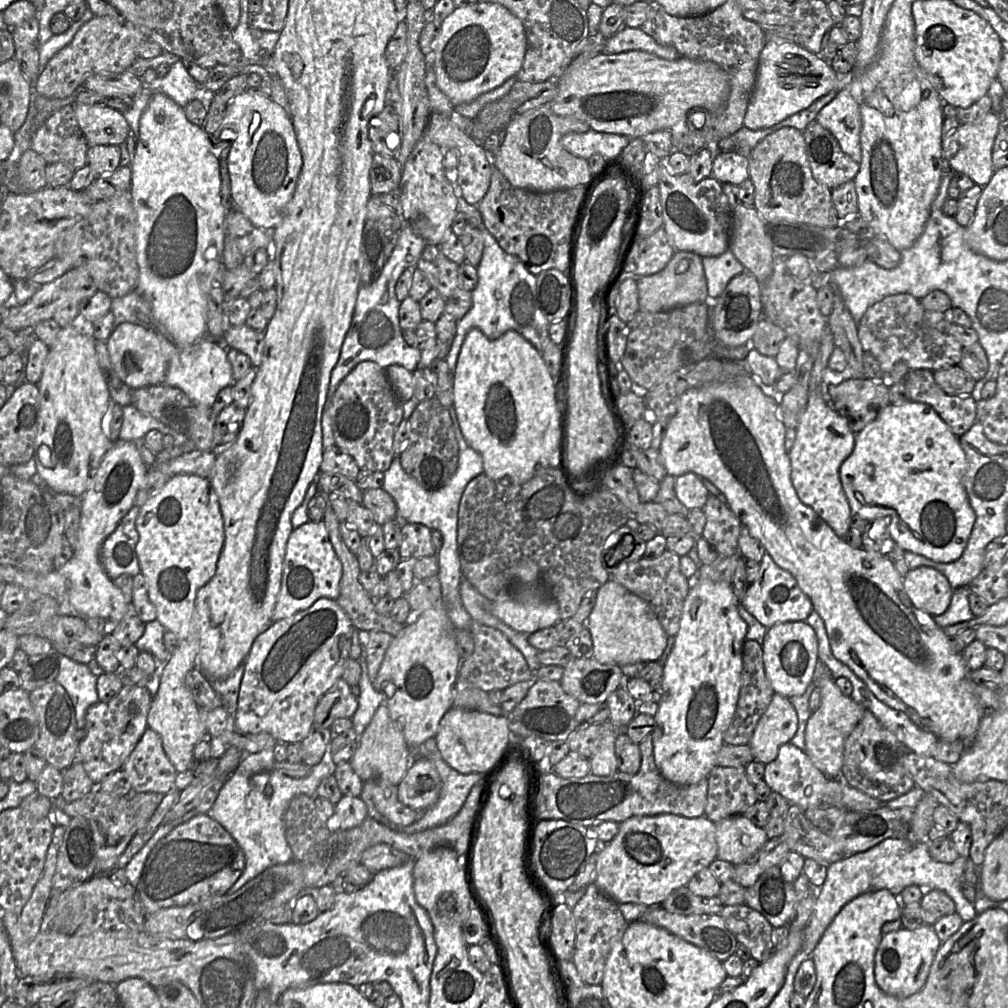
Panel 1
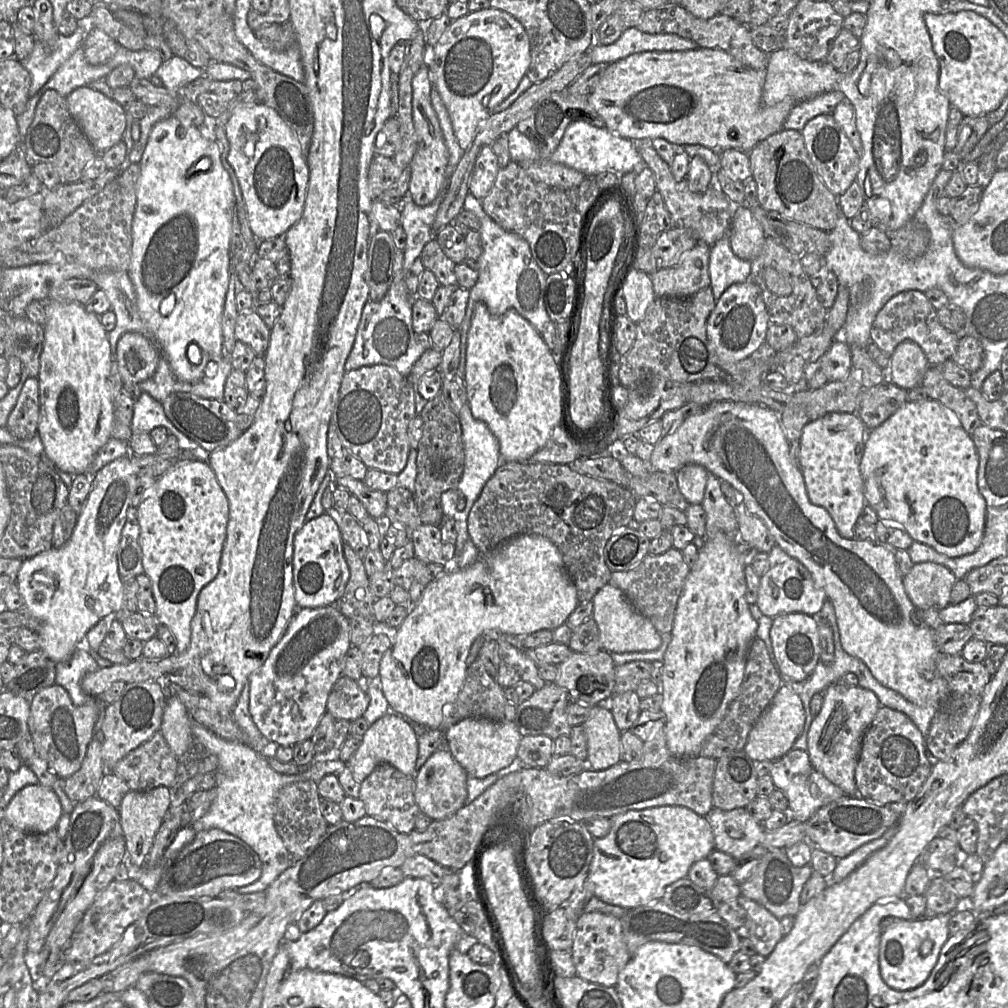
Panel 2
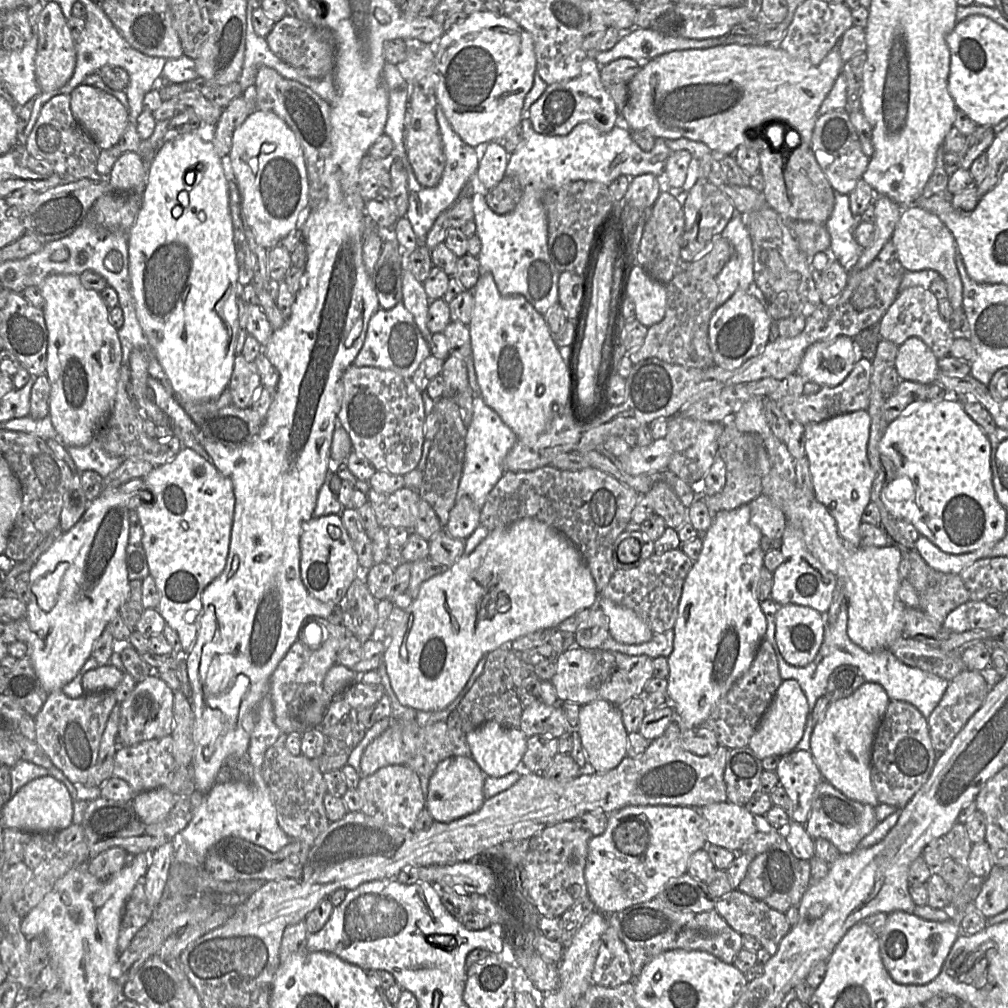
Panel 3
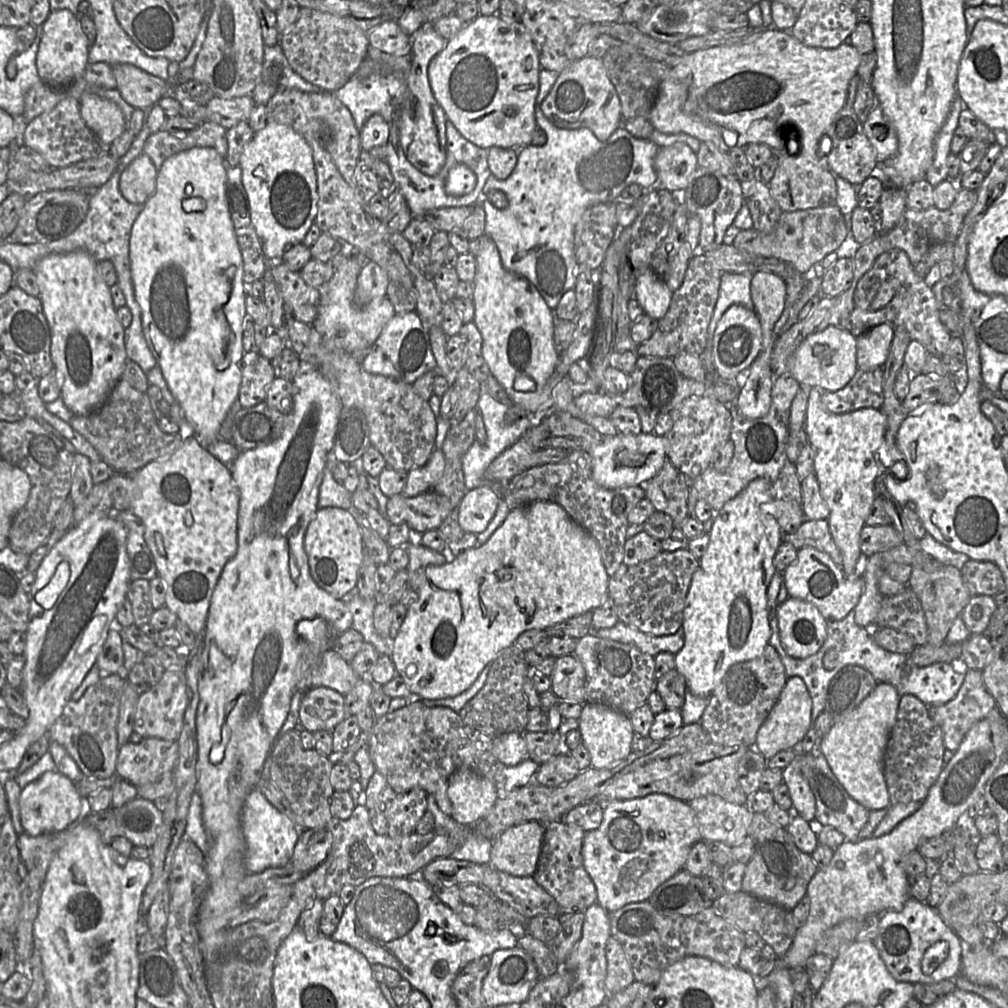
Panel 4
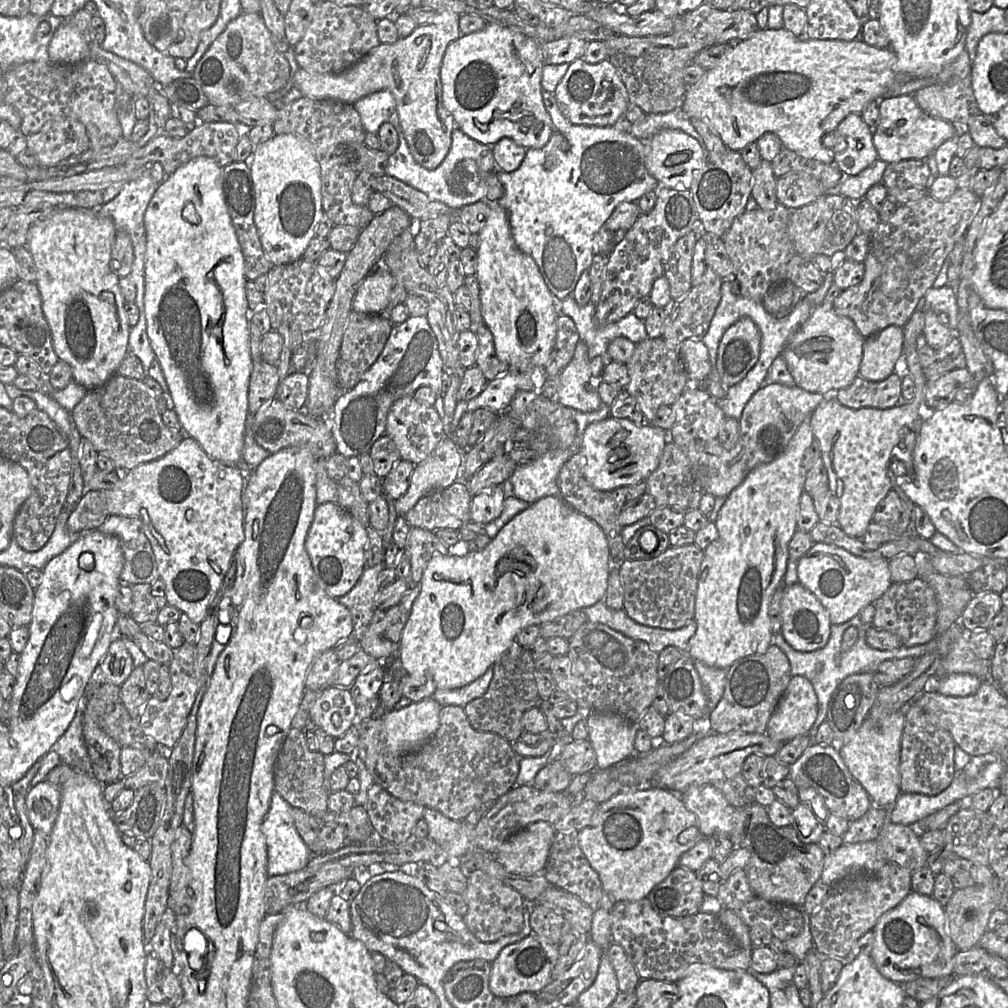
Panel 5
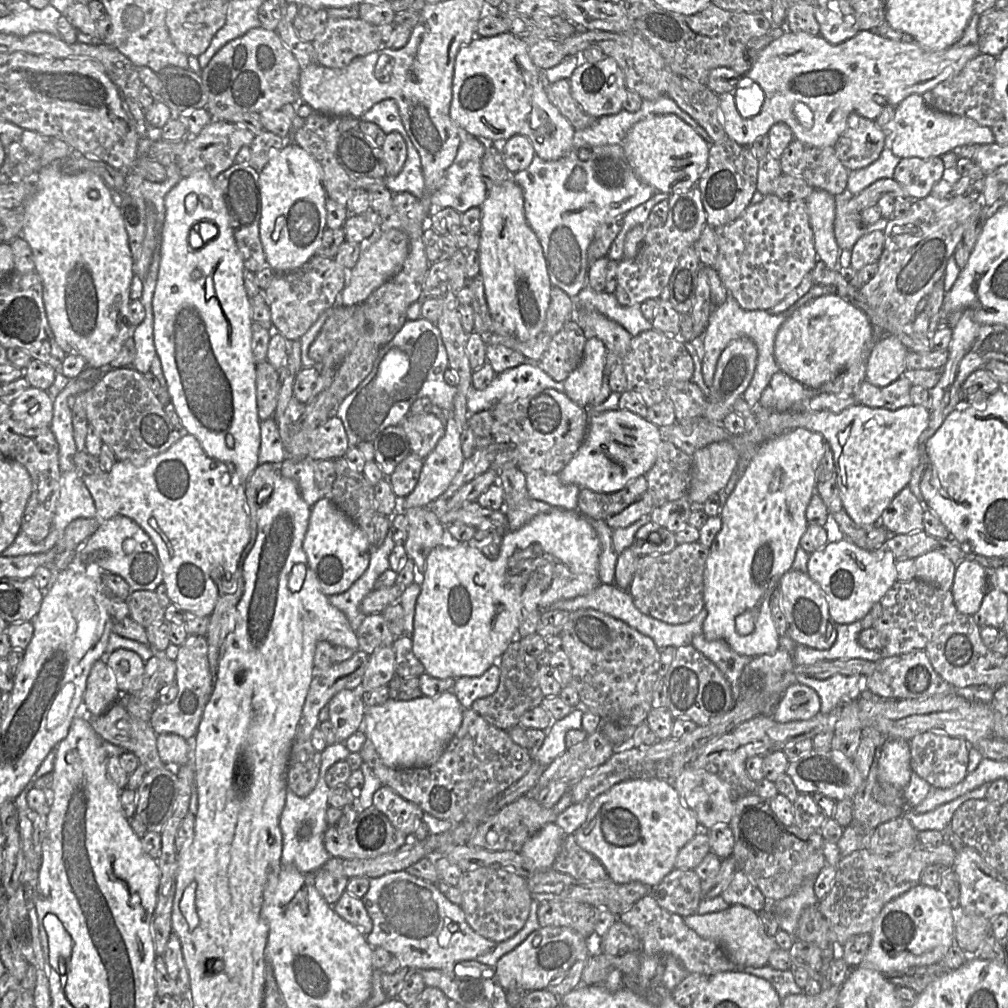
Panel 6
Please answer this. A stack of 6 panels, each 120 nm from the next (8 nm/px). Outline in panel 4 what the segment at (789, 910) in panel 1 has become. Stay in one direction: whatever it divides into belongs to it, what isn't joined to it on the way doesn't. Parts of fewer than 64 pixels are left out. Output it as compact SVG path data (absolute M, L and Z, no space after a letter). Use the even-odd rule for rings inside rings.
M753 812L751 824L748 828L748 836L753 839L755 850L747 863L741 891L792 911L807 893L808 884L818 870L816 862L810 854L797 848L786 828L771 823L764 813Z

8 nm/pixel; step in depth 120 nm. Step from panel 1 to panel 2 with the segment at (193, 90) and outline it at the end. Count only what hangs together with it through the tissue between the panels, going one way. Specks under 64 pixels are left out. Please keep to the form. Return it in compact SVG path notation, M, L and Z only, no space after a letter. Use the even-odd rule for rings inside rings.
M174 55L161 64L155 75L162 79L164 87L170 92L178 92L183 85L198 79L203 73L204 69L195 67Z

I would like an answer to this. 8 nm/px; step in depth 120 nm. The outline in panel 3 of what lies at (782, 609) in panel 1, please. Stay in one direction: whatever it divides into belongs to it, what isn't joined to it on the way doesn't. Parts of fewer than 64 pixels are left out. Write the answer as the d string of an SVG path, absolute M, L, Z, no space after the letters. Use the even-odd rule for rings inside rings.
M786 520L786 528L781 540L780 551L784 556L784 562L772 573L773 586L770 599L778 606L796 604L813 608L820 614L826 614L832 603L837 577L826 570L808 551L801 525L793 525Z

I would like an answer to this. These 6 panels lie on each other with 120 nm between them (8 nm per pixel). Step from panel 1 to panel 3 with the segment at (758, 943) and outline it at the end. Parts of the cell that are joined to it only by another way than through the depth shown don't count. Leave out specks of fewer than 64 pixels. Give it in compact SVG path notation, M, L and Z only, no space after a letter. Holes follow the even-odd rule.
M738 889L717 899L714 909L733 930L755 937L771 955L777 952L781 940L792 928L785 913Z

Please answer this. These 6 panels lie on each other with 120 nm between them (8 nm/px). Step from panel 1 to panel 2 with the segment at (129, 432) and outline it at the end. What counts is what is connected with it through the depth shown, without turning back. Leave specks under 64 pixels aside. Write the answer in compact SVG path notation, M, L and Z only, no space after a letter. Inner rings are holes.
M145 392L134 401L130 426L133 435L149 433L153 428L163 426L177 438L182 452L191 452L200 447L172 424L165 415L162 403Z

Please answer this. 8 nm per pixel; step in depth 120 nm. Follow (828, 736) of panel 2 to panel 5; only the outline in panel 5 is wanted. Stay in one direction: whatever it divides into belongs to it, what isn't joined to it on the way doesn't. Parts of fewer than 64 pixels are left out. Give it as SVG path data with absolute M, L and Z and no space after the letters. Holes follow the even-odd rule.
M904 710L883 719L872 719L868 715L854 738L839 749L849 772L876 806L892 807L901 794L899 765L904 723Z

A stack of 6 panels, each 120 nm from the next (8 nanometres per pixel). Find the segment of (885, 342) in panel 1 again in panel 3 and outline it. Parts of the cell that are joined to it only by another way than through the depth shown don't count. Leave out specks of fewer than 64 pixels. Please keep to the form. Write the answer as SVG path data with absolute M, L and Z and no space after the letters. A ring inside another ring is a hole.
M921 286L909 287L899 293L895 302L878 323L877 332L881 339L893 342L897 346L911 337L920 338L937 359L949 355L955 339L948 322L940 314L938 299L930 289Z

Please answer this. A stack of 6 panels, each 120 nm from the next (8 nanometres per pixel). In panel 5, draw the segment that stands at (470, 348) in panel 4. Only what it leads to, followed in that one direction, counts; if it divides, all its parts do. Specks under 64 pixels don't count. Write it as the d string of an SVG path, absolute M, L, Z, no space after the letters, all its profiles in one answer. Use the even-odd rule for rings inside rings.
M486 325L480 326L475 334L478 339L475 366L482 371L488 382L501 375L506 375L510 369L496 356L493 335L488 327Z

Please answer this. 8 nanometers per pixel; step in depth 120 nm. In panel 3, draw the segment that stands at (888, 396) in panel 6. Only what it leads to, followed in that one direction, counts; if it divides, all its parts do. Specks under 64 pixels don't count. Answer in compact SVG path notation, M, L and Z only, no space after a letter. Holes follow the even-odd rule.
M859 357L854 368L847 378L838 386L821 386L820 390L811 395L789 396L786 395L776 403L786 418L800 422L803 425L819 423L837 415L846 414L858 410L866 410L869 406L870 381L872 376L872 362L870 359Z

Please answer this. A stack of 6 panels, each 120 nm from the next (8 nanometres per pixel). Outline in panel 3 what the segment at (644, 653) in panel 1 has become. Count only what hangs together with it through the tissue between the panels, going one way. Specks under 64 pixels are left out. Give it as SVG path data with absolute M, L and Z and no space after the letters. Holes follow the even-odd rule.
M602 595L599 596L598 603L608 618L609 635L617 642L638 645L652 638L651 629L633 610L616 604Z

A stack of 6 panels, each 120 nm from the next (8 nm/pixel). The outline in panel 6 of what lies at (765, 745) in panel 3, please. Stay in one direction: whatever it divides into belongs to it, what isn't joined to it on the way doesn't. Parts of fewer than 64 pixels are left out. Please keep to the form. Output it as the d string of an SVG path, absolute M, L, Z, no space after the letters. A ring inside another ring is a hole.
M796 682L786 689L772 716L779 723L808 720L816 716L820 708L818 693L813 688Z

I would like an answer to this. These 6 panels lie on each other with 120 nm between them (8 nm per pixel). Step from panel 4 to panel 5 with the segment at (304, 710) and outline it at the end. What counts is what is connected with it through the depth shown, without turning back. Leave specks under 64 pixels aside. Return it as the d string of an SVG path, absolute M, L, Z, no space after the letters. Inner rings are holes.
M329 687L310 709L310 720L334 739L341 737L357 721L357 708L349 688Z

